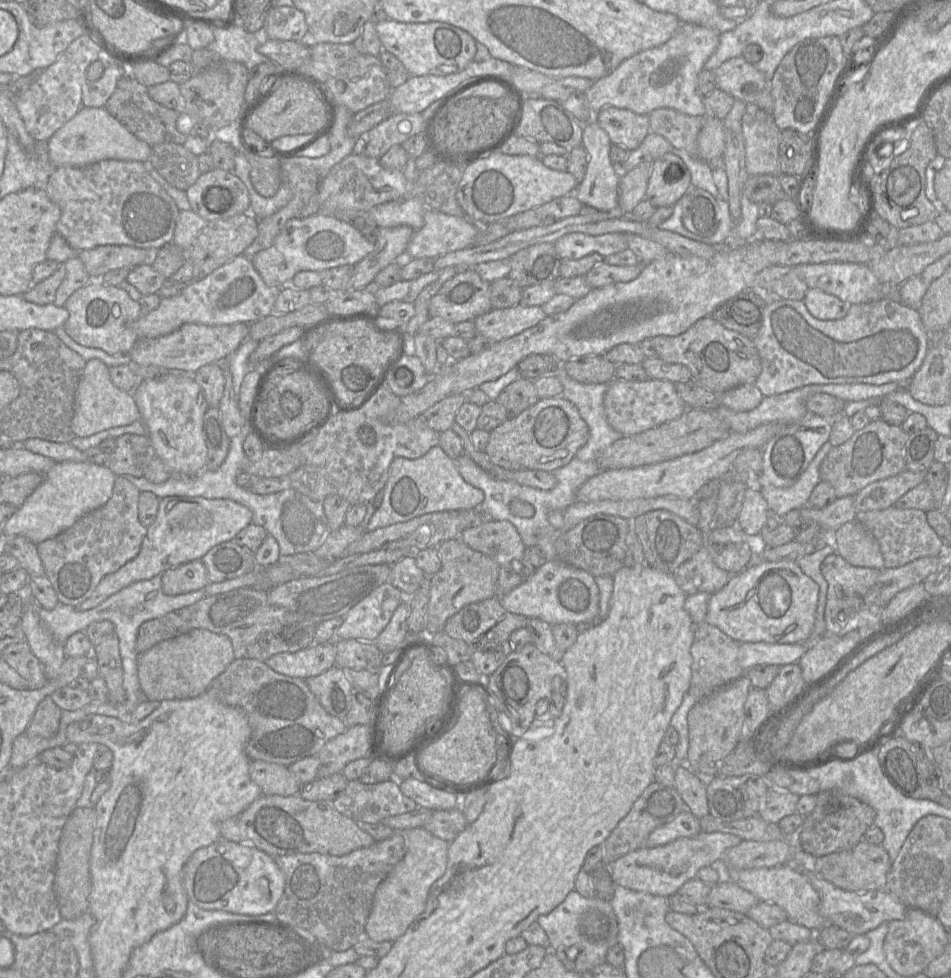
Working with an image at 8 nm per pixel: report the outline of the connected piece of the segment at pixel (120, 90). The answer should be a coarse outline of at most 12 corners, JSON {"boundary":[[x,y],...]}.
{"boundary":[[119,79],[104,108],[151,147],[183,145],[179,113]]}

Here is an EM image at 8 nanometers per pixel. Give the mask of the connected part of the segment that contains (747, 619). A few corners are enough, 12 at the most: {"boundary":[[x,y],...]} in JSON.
{"boundary":[[760,561],[711,595],[705,622],[740,643],[807,643],[819,586]]}

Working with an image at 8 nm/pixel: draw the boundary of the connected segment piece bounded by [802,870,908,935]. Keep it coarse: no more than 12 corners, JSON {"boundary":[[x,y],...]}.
{"boundary":[[803,870],[828,924],[853,935],[901,920],[888,890],[843,890]]}

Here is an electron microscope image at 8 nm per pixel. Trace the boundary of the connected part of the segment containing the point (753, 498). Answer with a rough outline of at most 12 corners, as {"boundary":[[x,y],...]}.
{"boundary":[[748,484],[737,526],[757,539],[769,512],[755,484]]}

